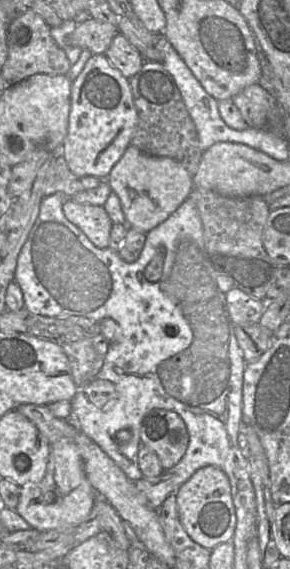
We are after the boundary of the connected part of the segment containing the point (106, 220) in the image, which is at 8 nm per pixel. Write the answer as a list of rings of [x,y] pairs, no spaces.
[[[68,199],[62,210],[67,220],[78,227],[97,248],[109,248],[113,222],[103,206],[80,204]]]

